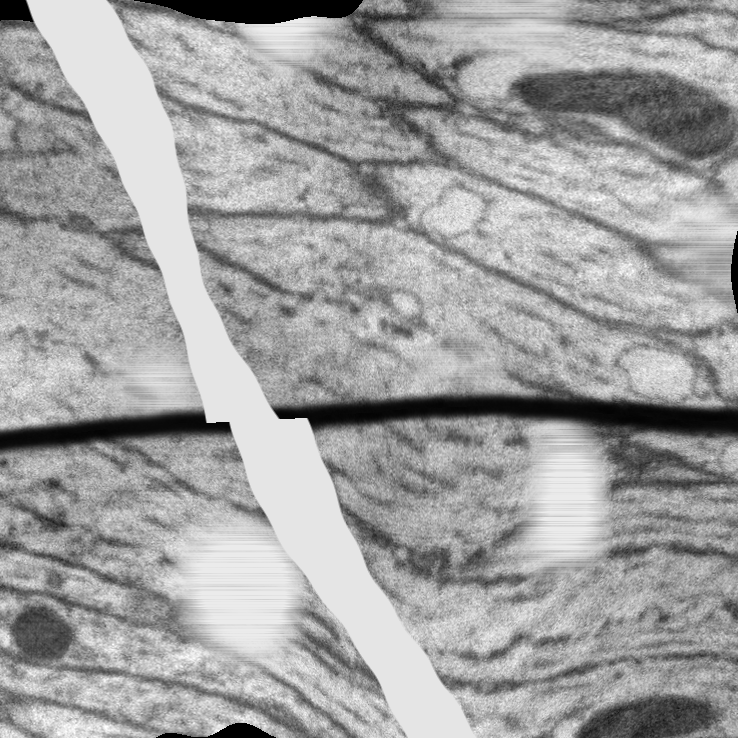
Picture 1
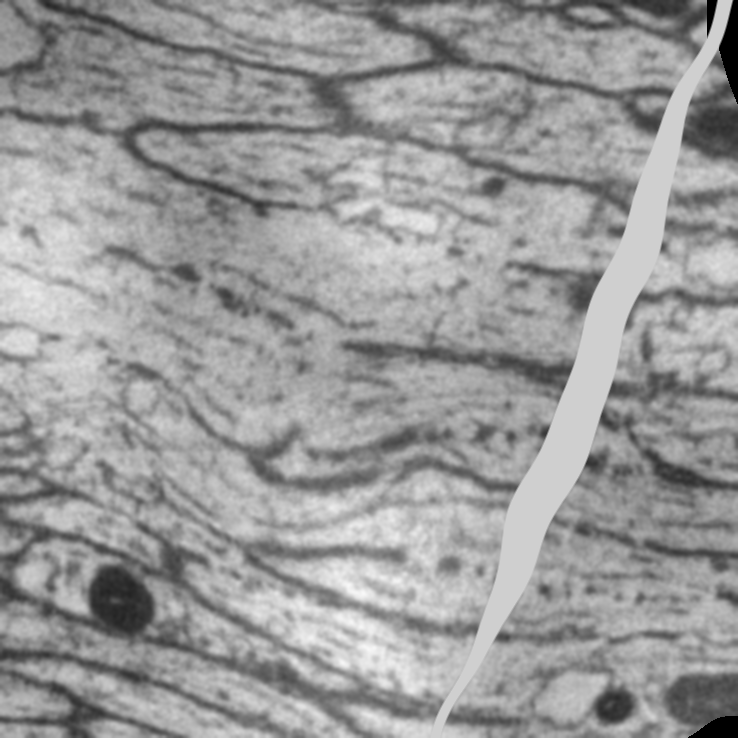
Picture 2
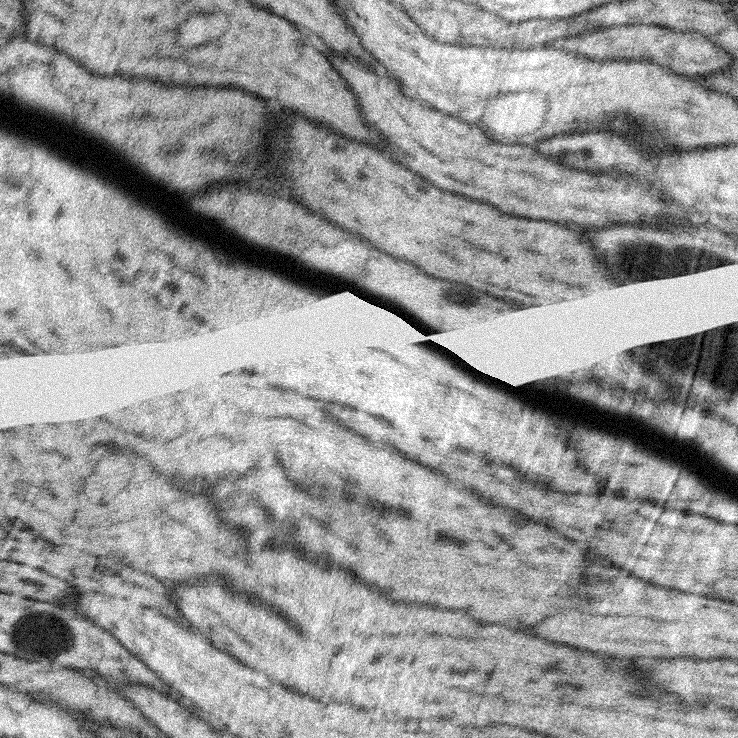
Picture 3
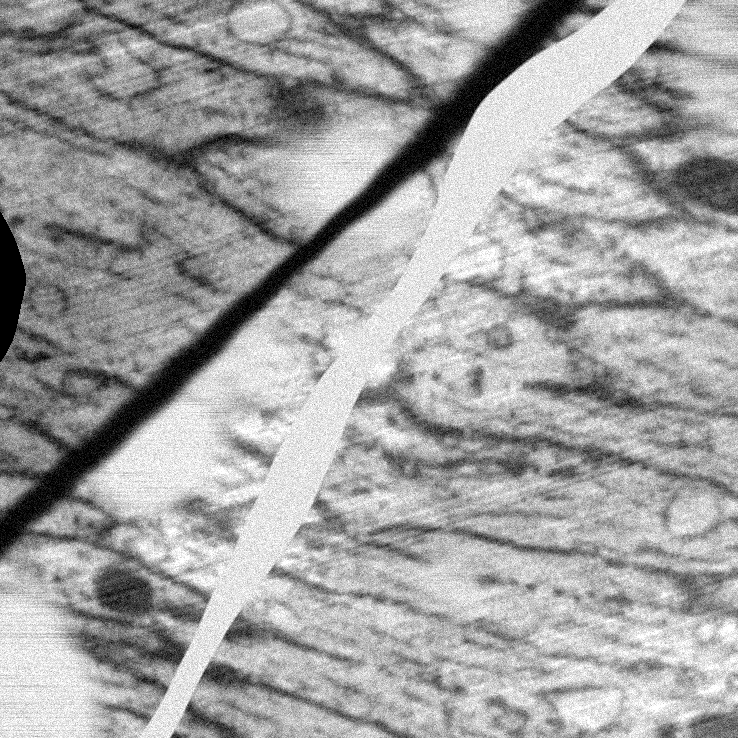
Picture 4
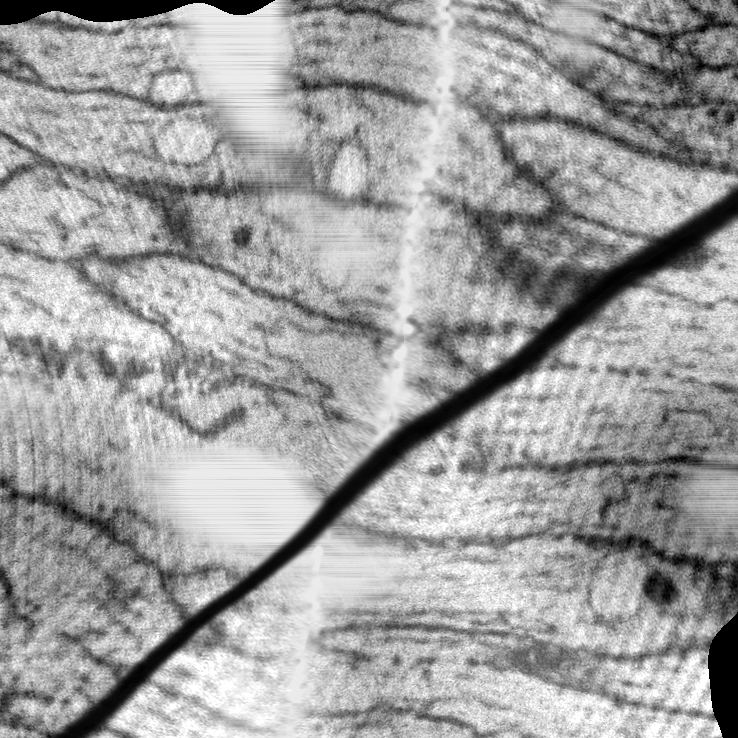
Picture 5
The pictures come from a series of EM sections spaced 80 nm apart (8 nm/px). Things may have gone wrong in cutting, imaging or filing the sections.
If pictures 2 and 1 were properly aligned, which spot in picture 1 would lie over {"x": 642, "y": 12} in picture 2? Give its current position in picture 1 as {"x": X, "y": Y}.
{"x": 657, "y": 136}

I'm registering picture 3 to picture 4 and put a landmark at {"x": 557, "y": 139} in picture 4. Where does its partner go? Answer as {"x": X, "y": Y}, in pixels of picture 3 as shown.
{"x": 476, "y": 221}

